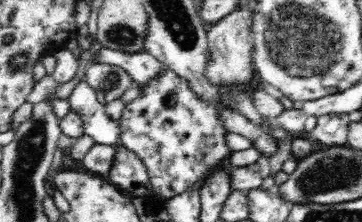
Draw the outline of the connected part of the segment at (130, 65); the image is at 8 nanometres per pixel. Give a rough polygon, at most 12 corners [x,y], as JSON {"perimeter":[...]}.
{"perimeter":[[102,47],[89,64],[123,68],[140,84],[163,68],[145,51],[128,53]]}

